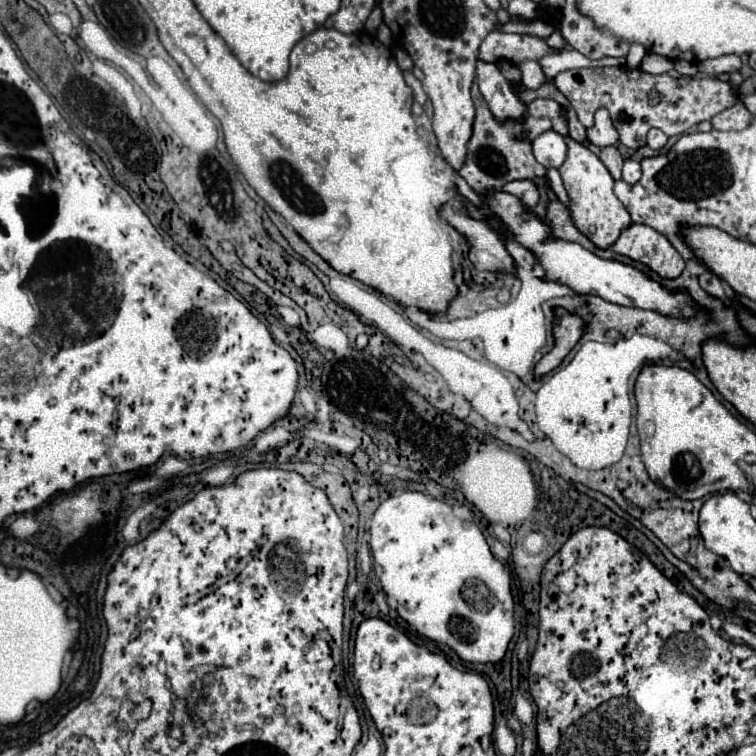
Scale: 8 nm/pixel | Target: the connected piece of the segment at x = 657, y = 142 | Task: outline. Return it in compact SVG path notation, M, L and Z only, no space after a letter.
M651 128L647 134L647 146L651 146L653 150L661 150L667 142L667 136L659 130L659 128Z

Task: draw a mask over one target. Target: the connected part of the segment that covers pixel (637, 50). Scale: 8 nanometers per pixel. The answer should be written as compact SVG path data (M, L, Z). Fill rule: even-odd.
M633 44L633 46L629 48L629 54L625 56L625 60L627 60L625 64L627 64L629 68L639 68L645 54L647 54L647 52L645 52L645 48L641 48L641 44Z

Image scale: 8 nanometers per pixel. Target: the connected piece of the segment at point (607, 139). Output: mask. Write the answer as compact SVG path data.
M605 108L597 110L597 114L595 114L595 126L587 130L587 138L589 138L591 144L595 144L599 148L611 146L611 144L615 144L619 140L617 130L613 128L609 112Z

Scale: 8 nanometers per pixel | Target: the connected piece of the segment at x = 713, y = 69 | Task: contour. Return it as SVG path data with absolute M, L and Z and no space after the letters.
M719 56L713 60L703 60L701 64L697 64L697 68L699 68L699 72L709 74L709 76L723 74L723 72L731 74L731 72L741 70L741 60L739 60L739 56Z

